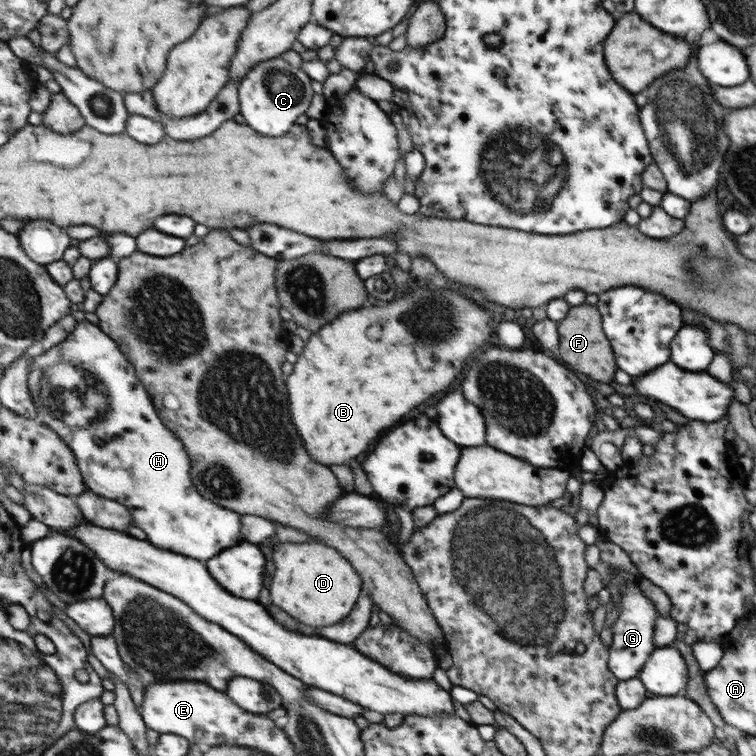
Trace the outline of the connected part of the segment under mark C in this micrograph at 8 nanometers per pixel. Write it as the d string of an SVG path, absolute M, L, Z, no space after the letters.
M281 57L269 59L255 65L240 82L240 109L245 122L257 132L268 137L280 137L297 125L297 118L305 112L311 98L310 78L299 68L291 66Z

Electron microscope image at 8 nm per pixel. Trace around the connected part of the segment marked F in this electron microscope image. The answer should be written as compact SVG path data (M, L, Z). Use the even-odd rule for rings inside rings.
M578 305L569 308L567 315L557 325L558 346L556 353L577 372L593 378L596 382L611 382L615 372L616 360L611 356L608 337L603 333L603 322L600 312L593 305Z

